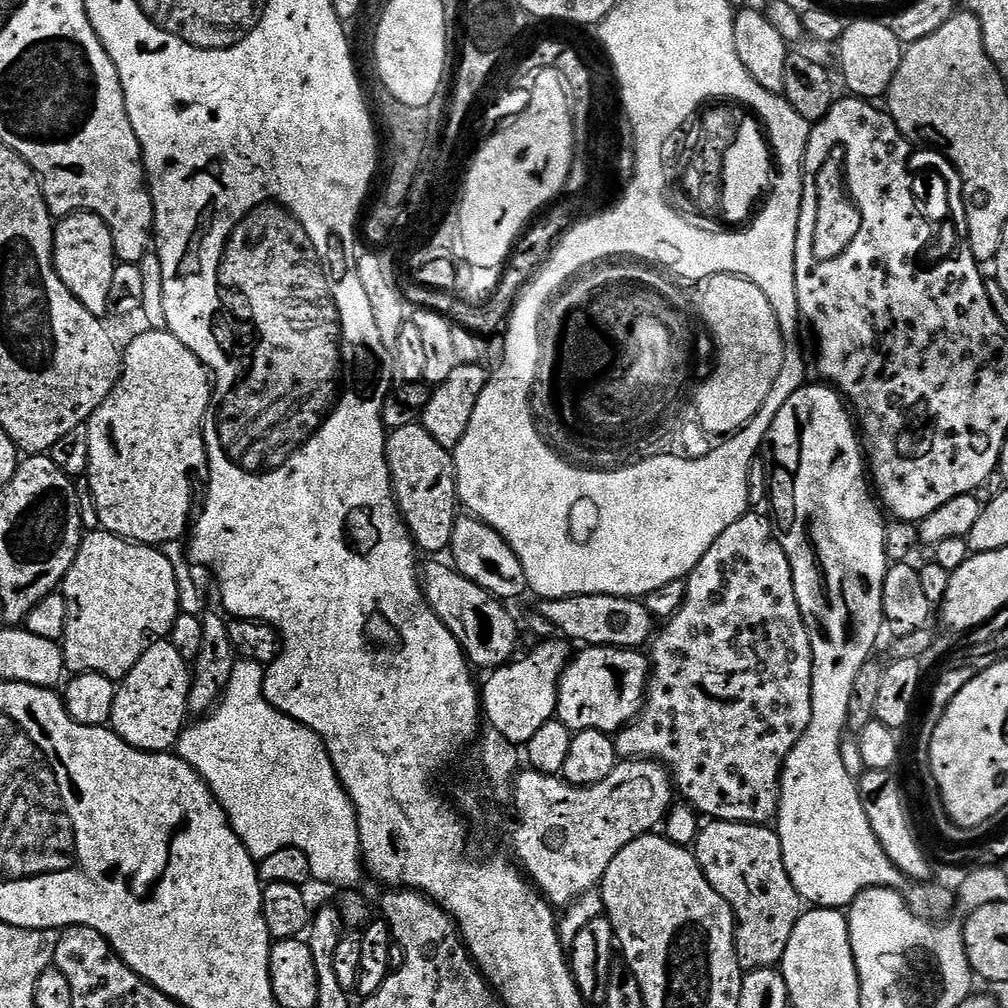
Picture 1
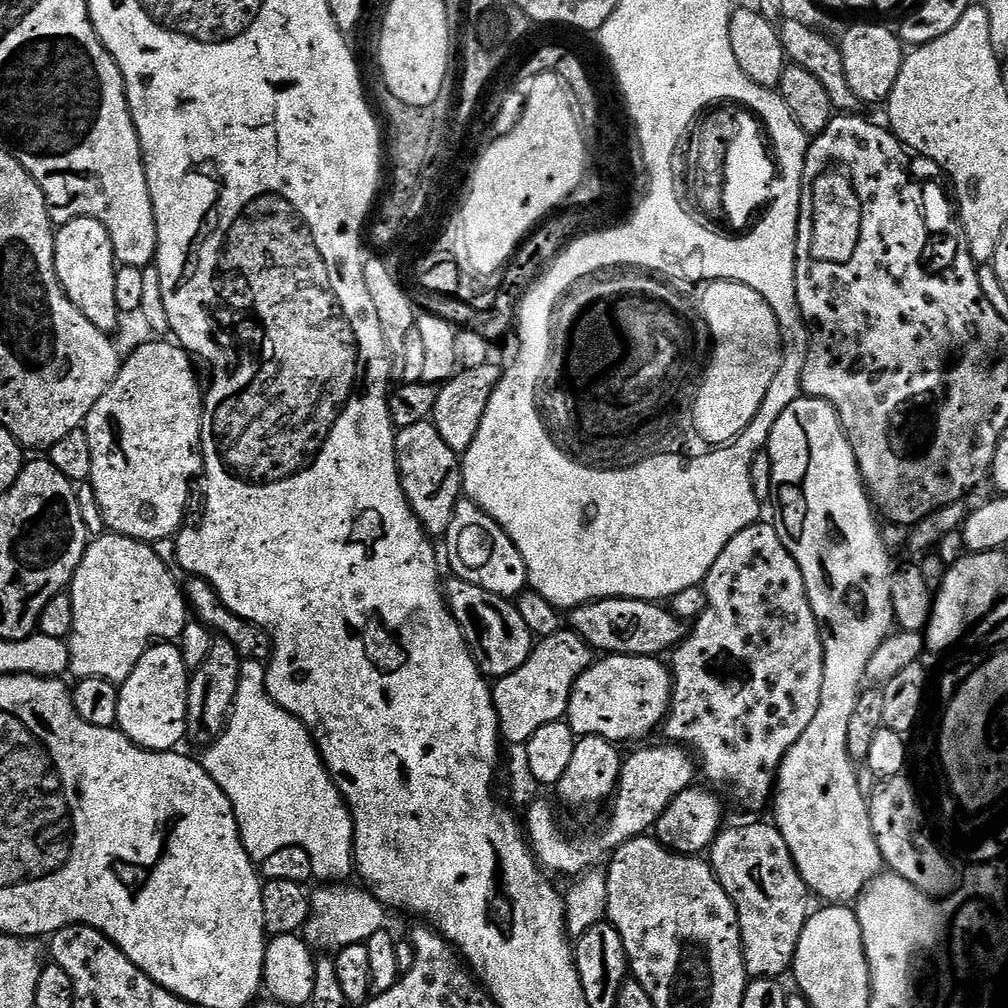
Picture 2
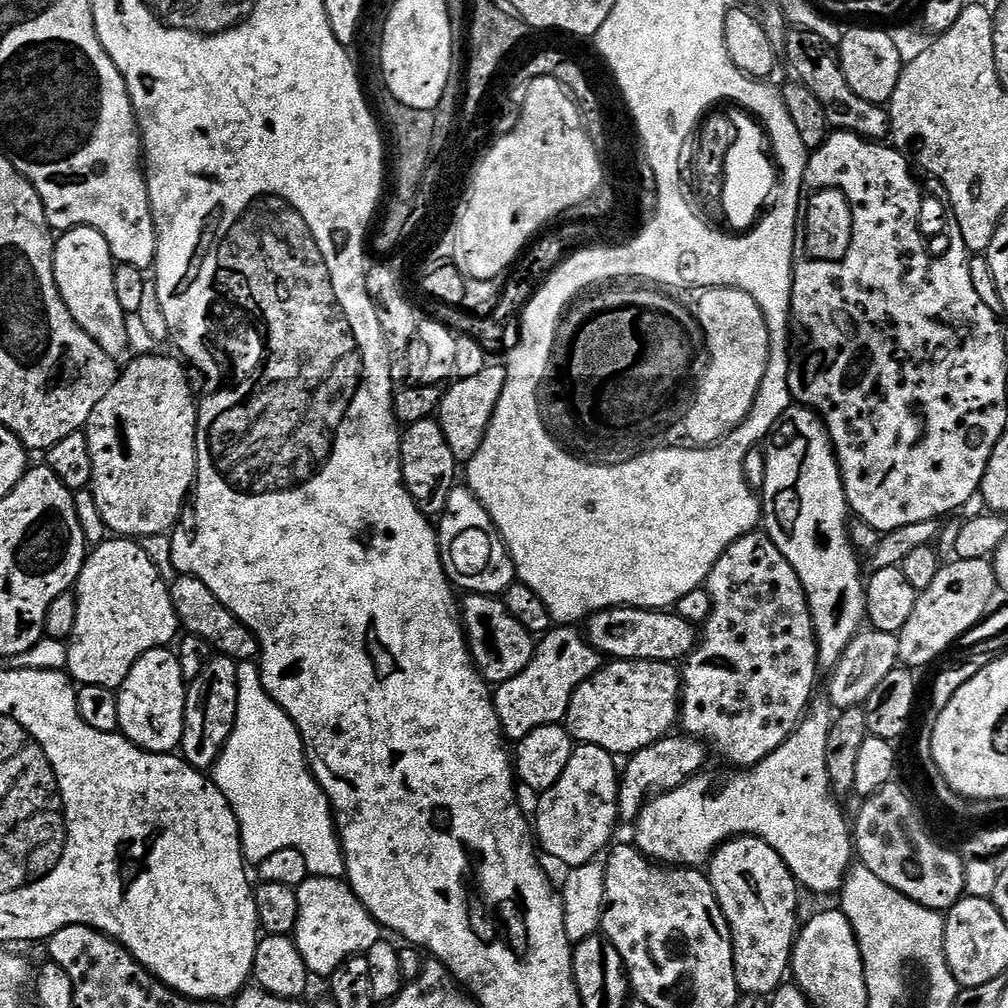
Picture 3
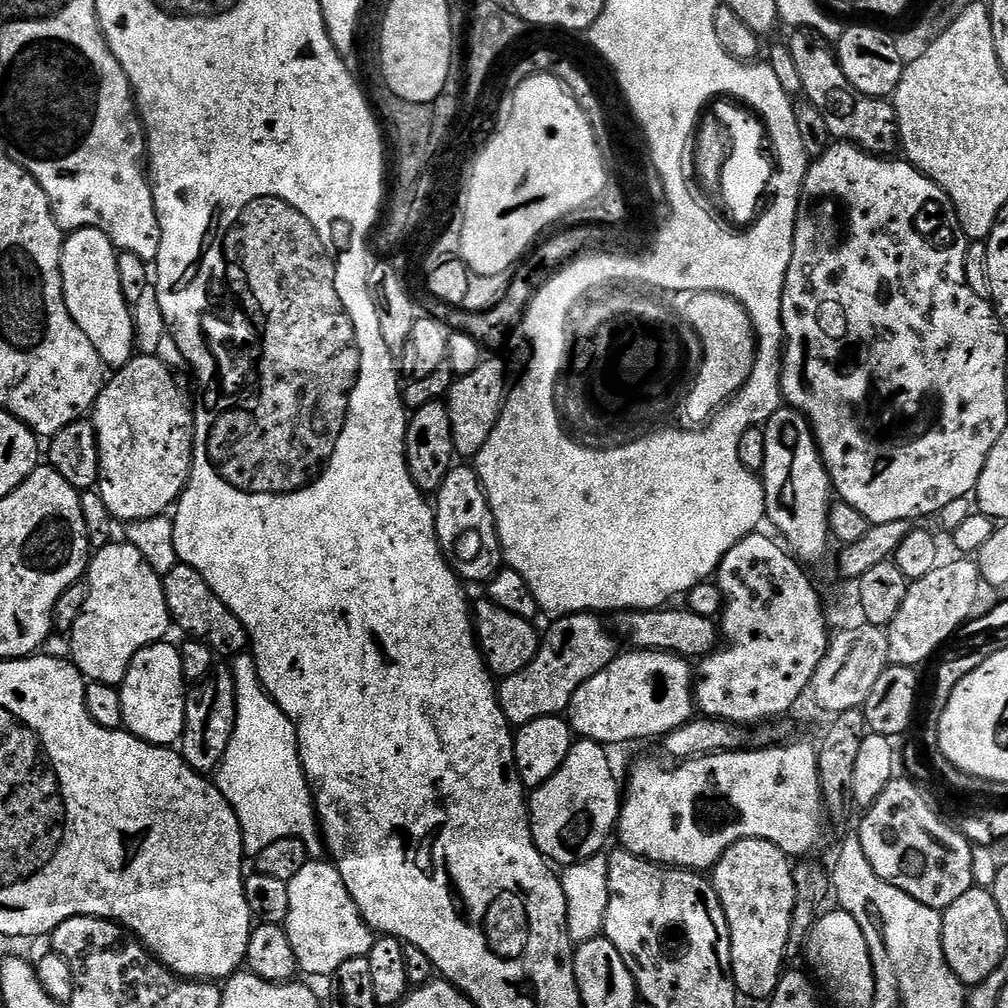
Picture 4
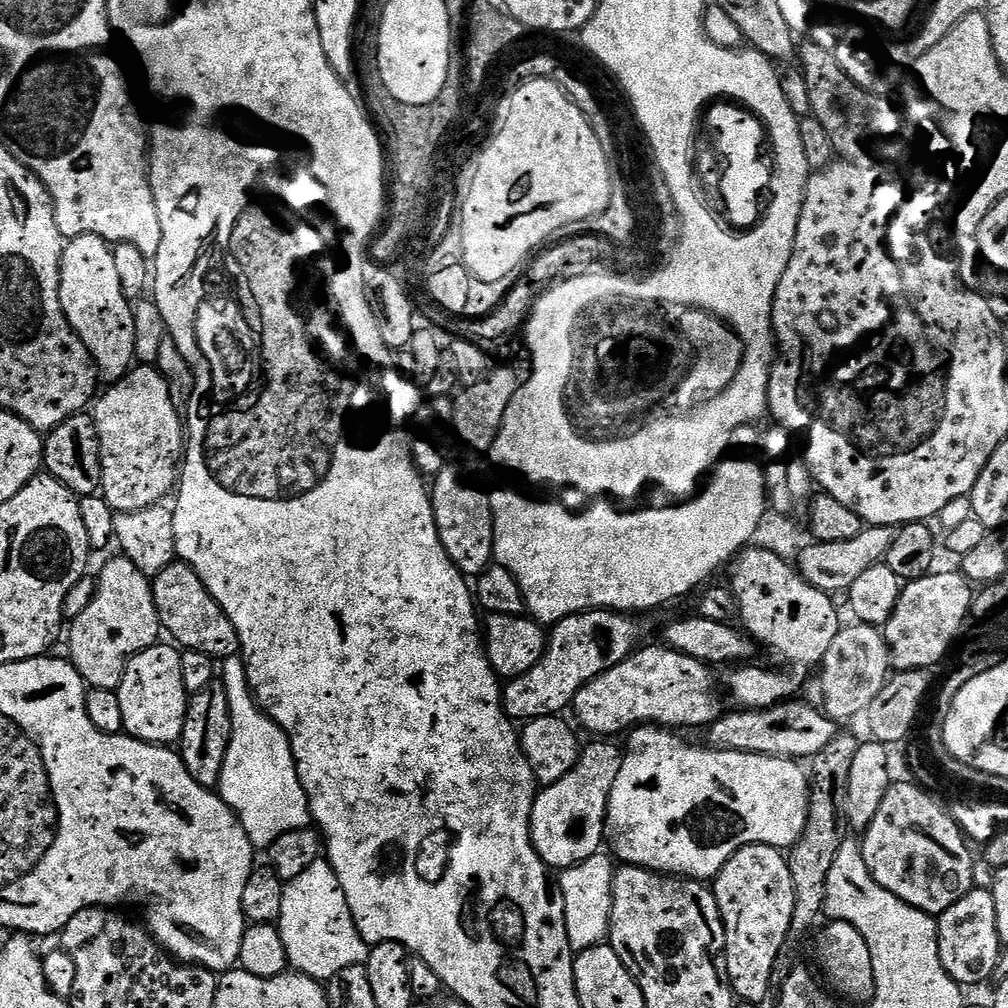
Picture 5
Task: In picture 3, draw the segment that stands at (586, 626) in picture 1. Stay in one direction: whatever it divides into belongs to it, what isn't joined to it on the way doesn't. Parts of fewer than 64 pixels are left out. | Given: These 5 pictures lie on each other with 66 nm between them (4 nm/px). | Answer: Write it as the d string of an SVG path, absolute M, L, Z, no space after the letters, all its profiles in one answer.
M604 608L587 617L588 640L605 657L612 660L662 660L680 662L698 643L697 625L679 615L676 610L659 608Z

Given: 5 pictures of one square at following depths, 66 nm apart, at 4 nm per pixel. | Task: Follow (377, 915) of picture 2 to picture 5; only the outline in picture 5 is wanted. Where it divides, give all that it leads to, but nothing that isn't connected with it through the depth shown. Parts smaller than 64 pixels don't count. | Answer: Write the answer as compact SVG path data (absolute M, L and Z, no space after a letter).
M313 859L307 866L306 870L302 870L298 877L287 881L284 885L282 896L282 914L276 925L282 934L282 942L286 948L287 960L289 965L298 972L303 973L306 976L311 977L313 980L319 980L321 982L327 982L338 974L338 971L344 970L348 966L363 964L365 965L368 960L368 953L370 946L365 943L360 934L358 934L357 927L354 925L353 915L350 914L349 904L346 902L344 891L342 890L342 884L338 882L337 875L334 874L332 868L329 866L325 859L320 860Z

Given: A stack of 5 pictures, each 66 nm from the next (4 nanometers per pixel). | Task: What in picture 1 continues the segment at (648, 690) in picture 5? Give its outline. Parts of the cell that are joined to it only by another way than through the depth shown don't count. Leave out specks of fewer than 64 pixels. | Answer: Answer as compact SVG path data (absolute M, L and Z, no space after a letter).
M585 647L573 655L562 674L556 716L574 734L586 730L615 734L627 728L640 715L649 679L650 660L643 651Z

